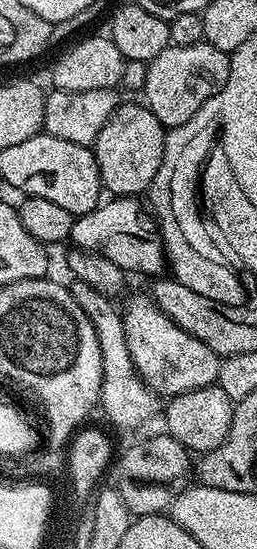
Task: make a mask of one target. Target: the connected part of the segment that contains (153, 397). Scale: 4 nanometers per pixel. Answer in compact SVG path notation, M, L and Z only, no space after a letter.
M74 280L69 283L72 296L80 308L92 320L92 328L96 328L96 340L100 340L100 360L102 361L102 397L100 410L110 417L114 426L122 430L134 430L145 422L150 422L160 414L160 398L153 390L144 384L144 380L138 375L137 368L132 364L132 352L128 352L128 340L124 336L124 324L122 314L114 311L115 303L96 288L89 284Z

